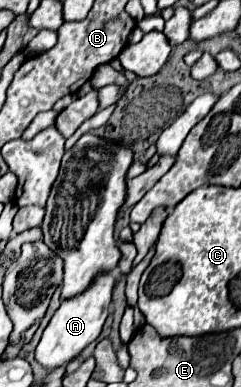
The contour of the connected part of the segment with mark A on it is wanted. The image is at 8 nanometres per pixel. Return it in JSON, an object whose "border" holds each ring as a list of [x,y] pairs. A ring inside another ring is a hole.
{"border":[[[112,273],[106,275],[98,275],[96,281],[80,295],[62,301],[62,305],[58,307],[58,311],[54,313],[54,317],[50,319],[48,327],[42,333],[42,339],[34,351],[36,361],[48,369],[54,371],[58,367],[68,365],[72,359],[76,359],[84,347],[88,347],[92,341],[98,339],[98,335],[102,333],[104,321],[108,317],[108,307],[110,307],[110,297],[112,297],[112,287],[114,287],[116,279],[112,277]]]}

